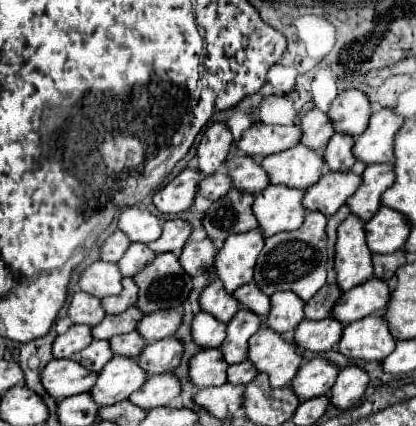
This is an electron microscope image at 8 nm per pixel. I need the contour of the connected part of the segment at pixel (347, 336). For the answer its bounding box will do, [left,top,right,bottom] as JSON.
[338,315,396,361]

